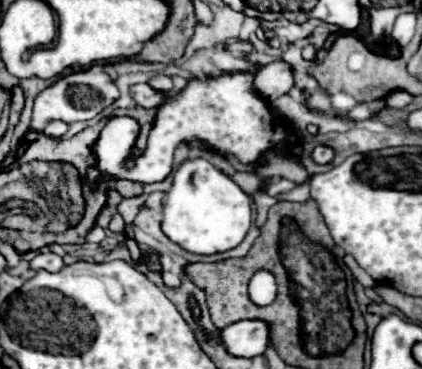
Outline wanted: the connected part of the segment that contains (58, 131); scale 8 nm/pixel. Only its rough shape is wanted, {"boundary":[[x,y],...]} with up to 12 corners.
{"boundary":[[60,120],[50,122],[44,130],[46,136],[62,138],[68,124]]}

